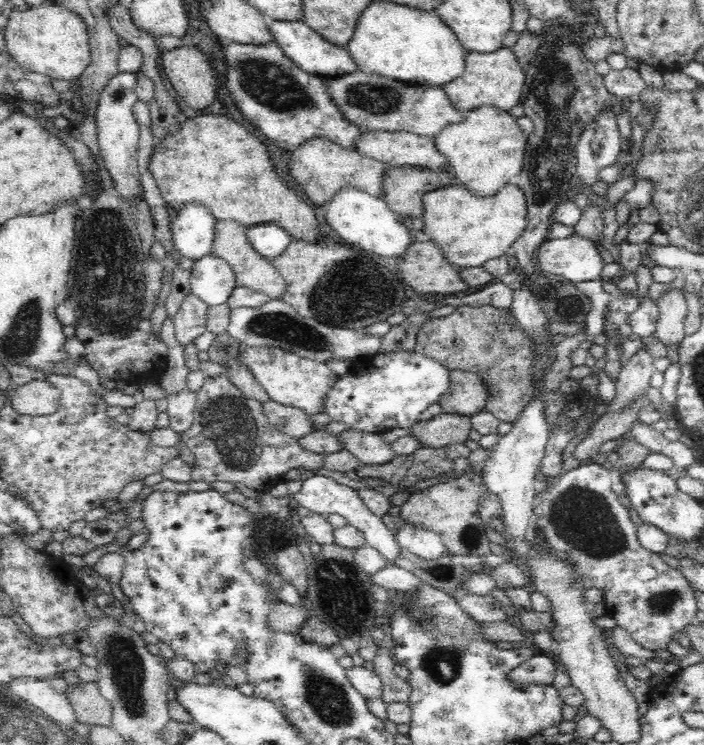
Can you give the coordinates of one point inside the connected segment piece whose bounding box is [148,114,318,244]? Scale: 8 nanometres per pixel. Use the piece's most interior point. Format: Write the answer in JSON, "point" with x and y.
{"point":[213,160]}

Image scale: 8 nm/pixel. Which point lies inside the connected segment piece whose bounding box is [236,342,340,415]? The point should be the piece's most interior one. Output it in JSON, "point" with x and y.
{"point":[290,379]}

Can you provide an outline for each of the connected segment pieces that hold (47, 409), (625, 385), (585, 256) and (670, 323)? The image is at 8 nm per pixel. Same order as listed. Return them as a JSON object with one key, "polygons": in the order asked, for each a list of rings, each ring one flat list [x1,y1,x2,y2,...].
{"polygons":[[[33,379,17,386,11,389,9,397,18,414,32,417,48,417,61,405,61,390,48,379]],[[644,346,630,357,618,374,615,382,617,395,613,403,607,404,606,412,619,413,644,394,650,386,650,376,655,371,652,361,652,353]],[[574,233,566,238,544,241,536,254,540,269,565,277,565,282,598,280,604,268,600,251,592,241]],[[664,291,658,298,657,308,659,309,659,319,655,334,660,341,666,343,670,348,678,345,686,336,685,316,687,313,687,301,685,291]]]}

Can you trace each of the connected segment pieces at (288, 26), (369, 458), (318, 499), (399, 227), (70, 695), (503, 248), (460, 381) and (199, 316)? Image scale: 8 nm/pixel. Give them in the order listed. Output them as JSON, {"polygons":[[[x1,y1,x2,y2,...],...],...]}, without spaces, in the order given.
{"polygons":[[[263,15,263,18,270,30,272,44,278,46,286,54,286,57,290,58,290,61,294,62,304,73,330,78,350,74,356,70,357,67,346,47,334,46,330,42,324,41,322,36,315,33,304,22,293,19,292,21,282,21,281,19,272,19,268,15]],[[344,431,338,434,338,439,344,443,344,449,364,464,384,464,396,456,381,433]],[[312,474,303,481,300,491,291,497,298,501,298,506,307,508,311,513,324,514,326,516,340,514,340,517,346,518,348,525,354,526,364,534,366,545,378,550,388,563,394,565,399,558,401,547,395,540,395,535,390,532,384,522,380,521,380,517,374,516,368,511,357,490,338,483,330,476]],[[343,187,335,192,330,202,326,203,326,222,336,230,336,234,352,244,360,244,364,250,386,258,398,258,408,250,412,243,410,232,404,226,401,218,386,204,381,196,374,197,366,191,354,187]],[[80,681,78,684,70,685,64,695,66,695,68,704,74,707,78,722,105,727,112,726,110,701,102,696,94,681]],[[512,181,505,184,494,196,483,197,470,192,462,185,448,185,438,190,427,192,424,197,424,222,432,234,428,240,434,240,446,261,460,268,483,266,491,258,507,254,510,246,520,238,527,224,527,204,524,190]],[[465,370,450,372,450,386,438,398,442,412,472,416,484,411,487,402,486,385,482,377]],[[188,294,179,311,175,314,173,323,175,324,175,335,180,345,193,342,206,330,206,312,208,312,208,305,200,298,195,297,194,294]]]}

